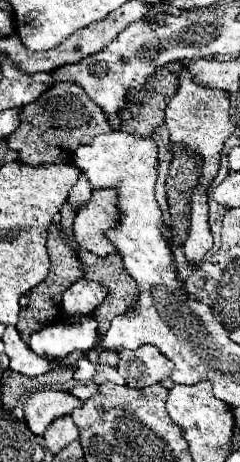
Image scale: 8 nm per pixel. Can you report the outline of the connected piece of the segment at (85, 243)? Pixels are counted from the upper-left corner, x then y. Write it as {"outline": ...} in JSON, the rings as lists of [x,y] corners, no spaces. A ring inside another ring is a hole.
{"outline":[[[115,188],[93,190],[89,202],[77,212],[75,218],[77,244],[85,250],[95,252],[97,256],[107,256],[115,252],[111,240],[105,238],[105,232],[115,228],[121,220],[115,192]]]}

